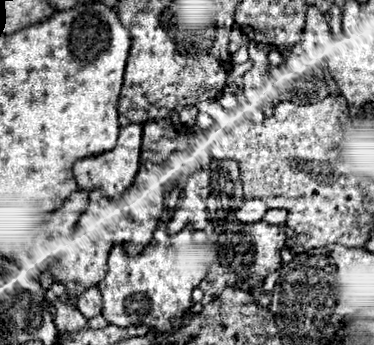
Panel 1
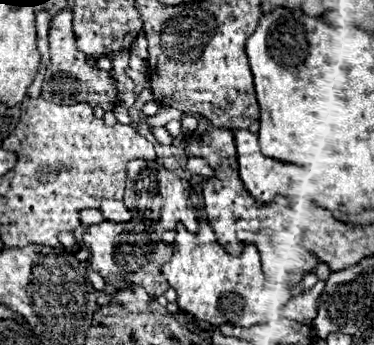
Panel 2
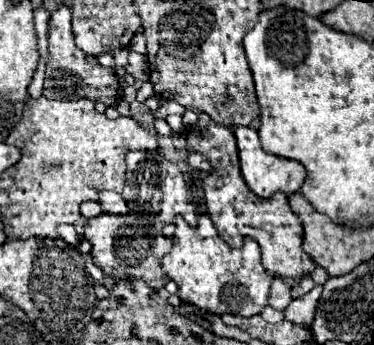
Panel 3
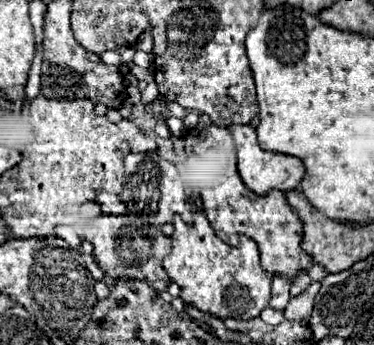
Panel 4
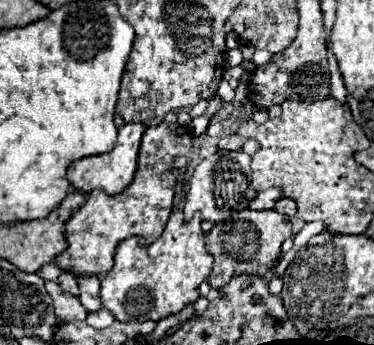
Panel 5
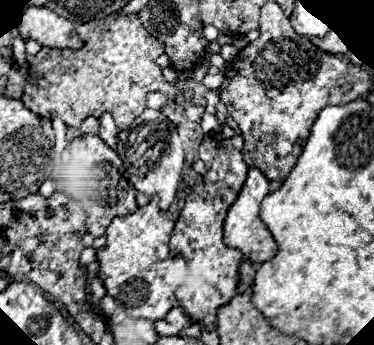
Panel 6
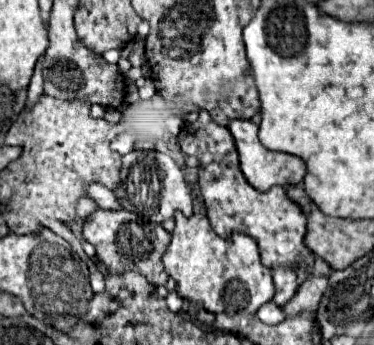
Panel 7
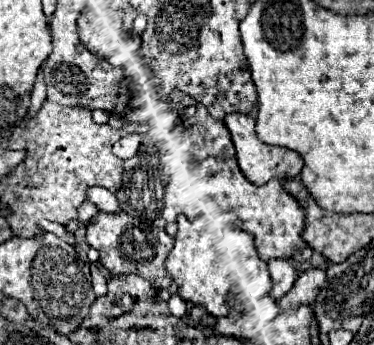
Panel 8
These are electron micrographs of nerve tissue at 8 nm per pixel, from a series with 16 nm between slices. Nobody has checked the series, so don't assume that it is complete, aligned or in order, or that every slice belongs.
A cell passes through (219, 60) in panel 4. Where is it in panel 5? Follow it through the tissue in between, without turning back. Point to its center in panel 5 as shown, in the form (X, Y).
(179, 51)

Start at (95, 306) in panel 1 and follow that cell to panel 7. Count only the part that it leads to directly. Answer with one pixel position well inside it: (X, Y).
(286, 279)

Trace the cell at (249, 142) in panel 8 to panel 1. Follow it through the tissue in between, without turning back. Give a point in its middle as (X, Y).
(111, 172)

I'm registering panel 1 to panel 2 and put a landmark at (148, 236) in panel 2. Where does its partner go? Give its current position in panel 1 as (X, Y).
(219, 235)

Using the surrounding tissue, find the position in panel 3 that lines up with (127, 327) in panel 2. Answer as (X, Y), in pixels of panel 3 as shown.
(128, 322)

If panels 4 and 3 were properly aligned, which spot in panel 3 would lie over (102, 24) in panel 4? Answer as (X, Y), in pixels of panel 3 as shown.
(99, 28)

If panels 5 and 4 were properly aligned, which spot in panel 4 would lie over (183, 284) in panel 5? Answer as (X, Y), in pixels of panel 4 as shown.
(194, 282)

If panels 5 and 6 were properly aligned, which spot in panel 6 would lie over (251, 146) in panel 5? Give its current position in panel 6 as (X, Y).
(154, 100)

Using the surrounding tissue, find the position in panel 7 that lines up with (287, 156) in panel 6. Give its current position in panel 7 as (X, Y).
(247, 92)

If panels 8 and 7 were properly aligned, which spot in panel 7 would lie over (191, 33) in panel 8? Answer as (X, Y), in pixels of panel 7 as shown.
(194, 38)

